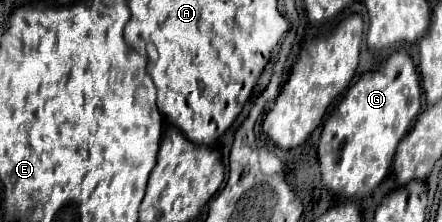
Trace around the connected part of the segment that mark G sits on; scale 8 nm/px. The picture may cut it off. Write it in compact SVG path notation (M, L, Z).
M395 51L387 57L385 63L381 63L379 67L373 67L355 85L351 85L349 91L339 101L339 105L333 107L333 111L327 115L321 137L319 137L319 149L317 149L323 185L339 197L361 199L369 195L387 175L395 149L399 141L405 137L405 133L409 131L419 109L421 109L421 85L419 85L417 69L405 51Z

